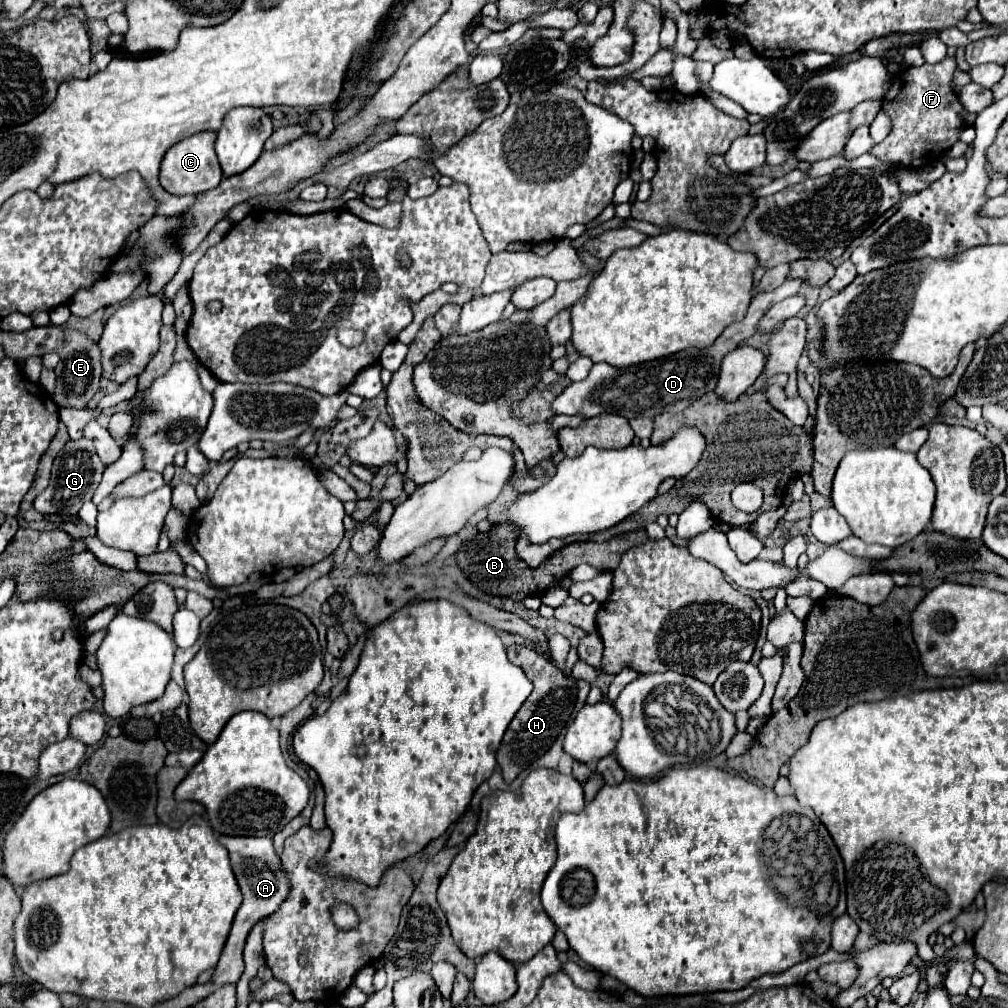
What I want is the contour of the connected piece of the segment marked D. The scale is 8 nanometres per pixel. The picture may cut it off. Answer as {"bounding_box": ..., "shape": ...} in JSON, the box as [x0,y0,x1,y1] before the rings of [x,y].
{"bounding_box":[550,278,804,418],"shape":[[[788,278],[782,286],[778,286],[772,292],[764,292],[758,294],[756,298],[752,298],[750,308],[746,312],[746,316],[740,322],[730,324],[724,334],[708,348],[688,348],[682,352],[676,352],[668,358],[660,358],[660,360],[652,360],[652,362],[644,362],[638,366],[630,366],[630,368],[614,368],[610,364],[594,364],[590,374],[580,380],[580,382],[572,382],[552,404],[550,408],[554,410],[554,414],[578,414],[582,412],[586,418],[592,416],[600,416],[600,414],[620,414],[624,418],[636,418],[636,416],[658,416],[662,412],[682,412],[686,406],[690,406],[694,400],[698,400],[700,396],[704,396],[706,392],[712,392],[716,388],[716,380],[718,380],[718,372],[720,372],[720,364],[724,354],[728,354],[730,350],[734,350],[740,342],[744,342],[746,338],[754,336],[758,332],[758,322],[760,318],[766,314],[766,310],[770,306],[774,306],[776,302],[794,296],[800,288],[804,286],[804,280],[800,278]]]}

